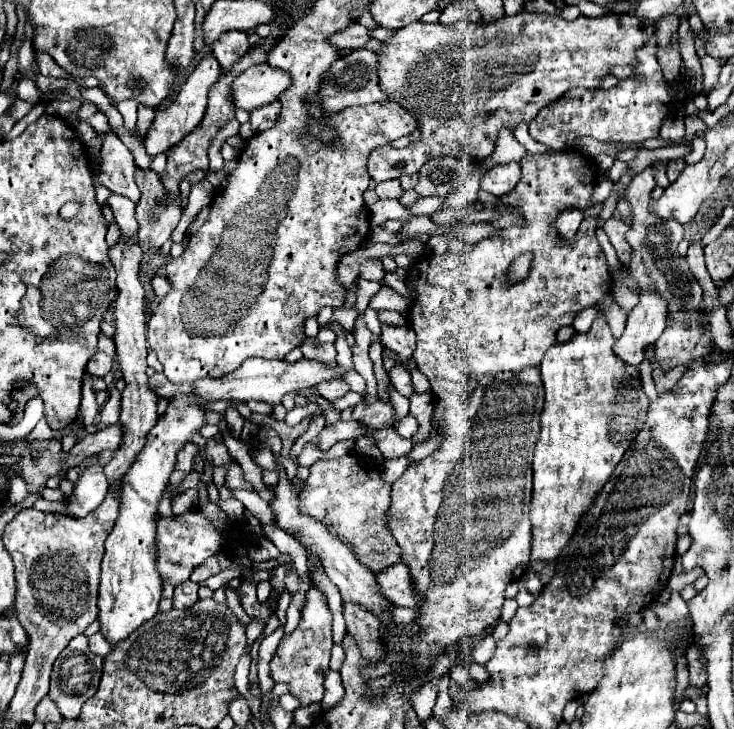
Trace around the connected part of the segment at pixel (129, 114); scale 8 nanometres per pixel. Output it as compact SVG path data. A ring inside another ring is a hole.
M124 100L116 106L120 110L120 114L124 116L124 126L126 128L134 128L136 126L136 108L138 108L138 102L132 102L132 100Z

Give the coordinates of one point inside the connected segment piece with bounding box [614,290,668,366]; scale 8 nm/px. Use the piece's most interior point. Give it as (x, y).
(647, 319)

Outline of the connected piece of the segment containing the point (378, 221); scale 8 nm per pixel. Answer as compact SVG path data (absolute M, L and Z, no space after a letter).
M378 200L370 206L370 224L382 226L386 220L408 220L412 212L400 204L400 200Z

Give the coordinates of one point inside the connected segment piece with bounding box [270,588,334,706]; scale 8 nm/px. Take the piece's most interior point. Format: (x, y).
(301, 660)

